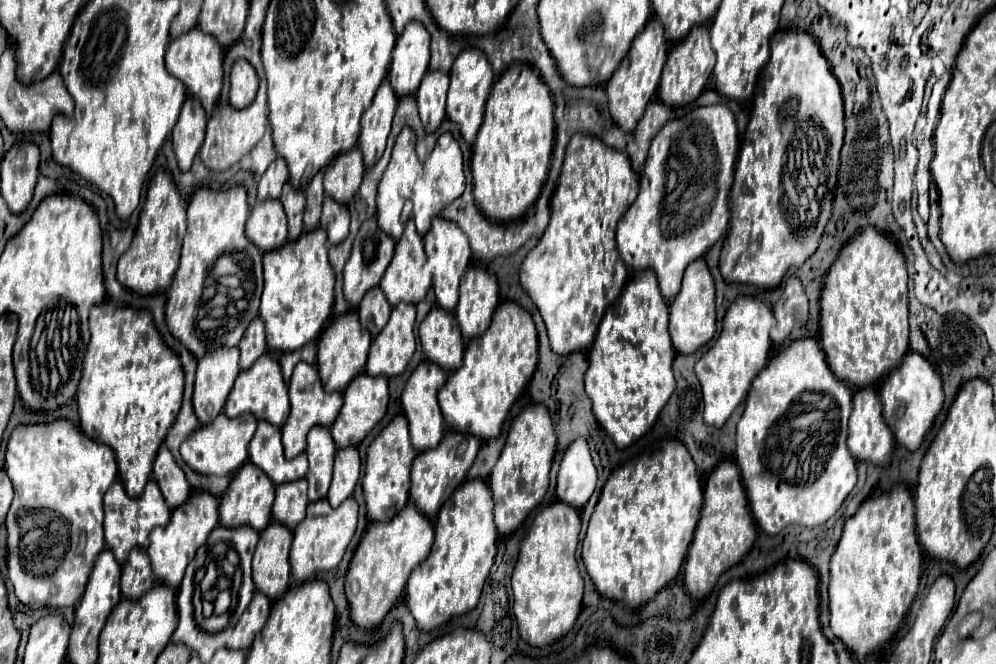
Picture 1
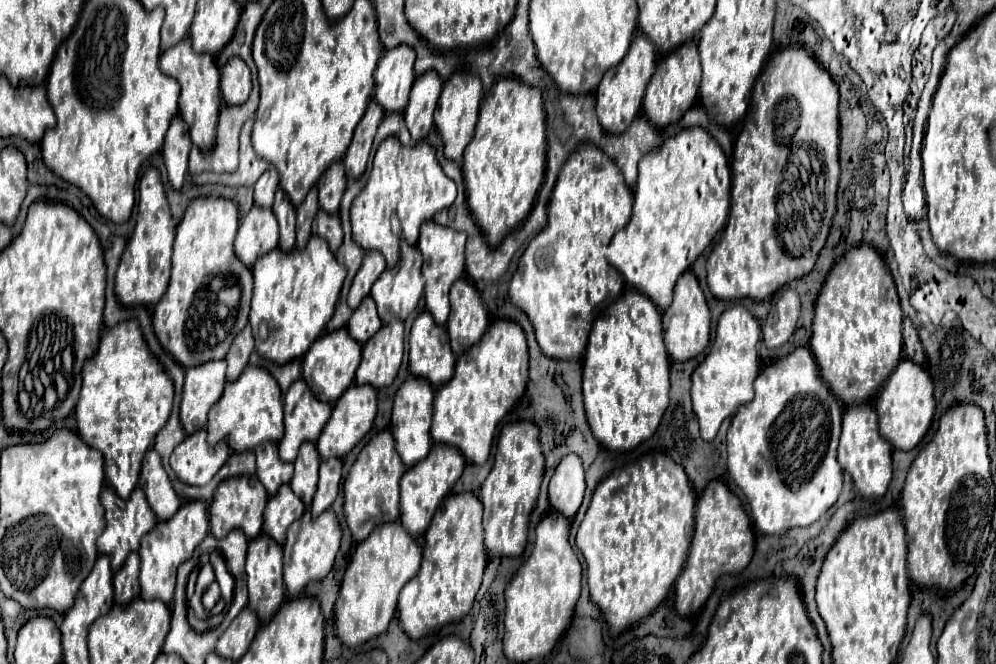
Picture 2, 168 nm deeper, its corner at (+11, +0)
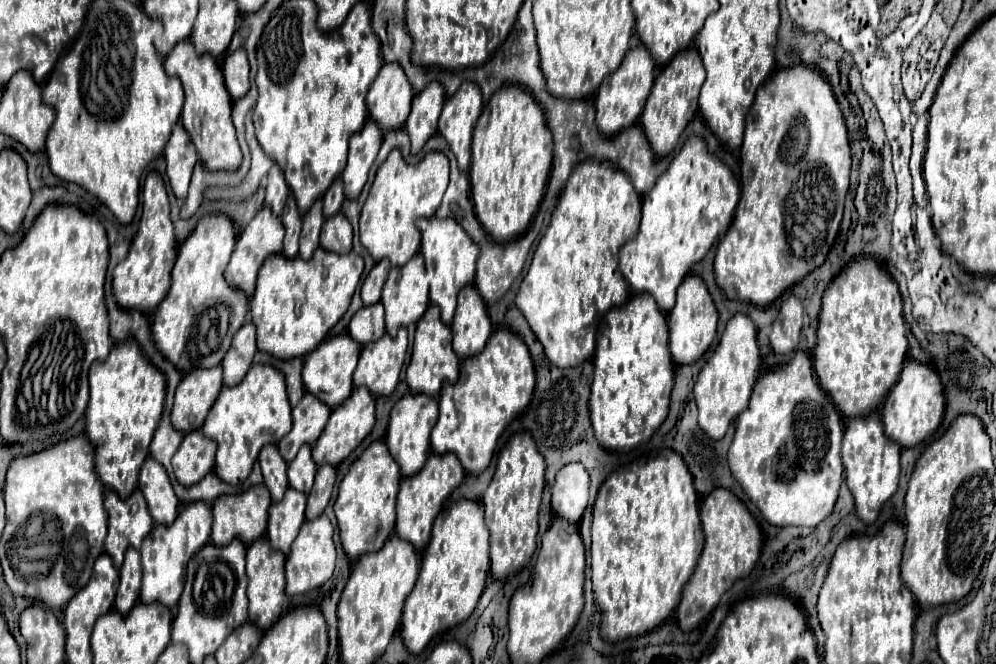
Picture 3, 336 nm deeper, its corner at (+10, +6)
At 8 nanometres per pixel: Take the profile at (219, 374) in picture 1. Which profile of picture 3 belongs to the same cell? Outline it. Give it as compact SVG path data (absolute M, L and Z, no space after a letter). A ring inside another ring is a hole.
M223 367L197 369L183 377L175 393L171 423L181 433L201 429L209 409L223 387Z

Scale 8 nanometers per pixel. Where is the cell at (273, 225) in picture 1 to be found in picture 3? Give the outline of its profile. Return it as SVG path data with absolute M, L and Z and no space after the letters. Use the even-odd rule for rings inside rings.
M263 207L253 219L251 223L243 229L243 233L237 239L235 251L231 255L231 261L227 265L227 281L239 289L243 289L247 293L247 297L251 297L253 287L255 287L255 277L257 271L261 267L261 263L265 261L267 255L271 253L281 253L283 247L283 235L285 235L285 227L281 227L281 219L273 215L273 211L269 211L269 207Z

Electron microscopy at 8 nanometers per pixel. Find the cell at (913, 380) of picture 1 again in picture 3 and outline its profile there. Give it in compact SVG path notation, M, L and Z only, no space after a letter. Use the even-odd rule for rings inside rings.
M911 359L905 363L899 381L893 385L883 403L881 419L885 425L885 435L889 435L889 439L899 443L901 447L913 447L939 427L943 419L943 409L945 409L945 399L937 373L927 365Z

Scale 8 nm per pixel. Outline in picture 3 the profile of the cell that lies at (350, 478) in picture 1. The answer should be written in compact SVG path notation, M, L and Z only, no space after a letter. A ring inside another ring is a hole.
M333 465L319 467L319 471L315 475L313 491L309 493L309 499L307 499L307 511L305 511L307 519L315 519L325 511L325 507L331 499L333 487L335 487L335 479L337 479L337 469Z

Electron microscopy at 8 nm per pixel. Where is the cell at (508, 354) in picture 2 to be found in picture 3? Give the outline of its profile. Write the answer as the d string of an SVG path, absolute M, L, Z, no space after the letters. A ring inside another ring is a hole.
M499 329L495 331L485 349L473 357L467 357L461 363L461 377L457 383L445 383L445 387L441 389L441 397L439 397L439 419L433 427L433 435L431 435L431 447L433 451L453 451L459 455L461 465L465 467L467 473L481 473L487 469L487 465L491 463L495 445L499 435L503 433L503 429L507 427L507 423L517 417L531 401L533 395L533 387L535 387L535 369L533 369L533 361L529 355L527 345L523 343L523 339L513 333L511 329Z

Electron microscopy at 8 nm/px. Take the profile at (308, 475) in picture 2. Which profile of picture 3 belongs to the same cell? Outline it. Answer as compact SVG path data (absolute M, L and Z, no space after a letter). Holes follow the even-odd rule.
M305 445L299 449L297 457L289 463L289 485L301 493L309 493L313 487L315 473L317 465L311 459L311 447Z

